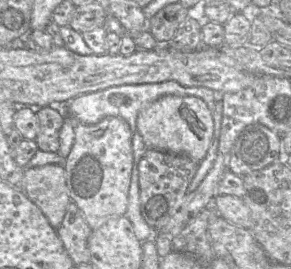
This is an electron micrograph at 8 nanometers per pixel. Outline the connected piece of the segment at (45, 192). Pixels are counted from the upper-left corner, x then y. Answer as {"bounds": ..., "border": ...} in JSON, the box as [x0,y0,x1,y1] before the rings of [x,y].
{"bounds":[23,164,71,230],"border":[[[48,164],[25,168],[23,191],[57,230],[71,202],[64,166]]]}

